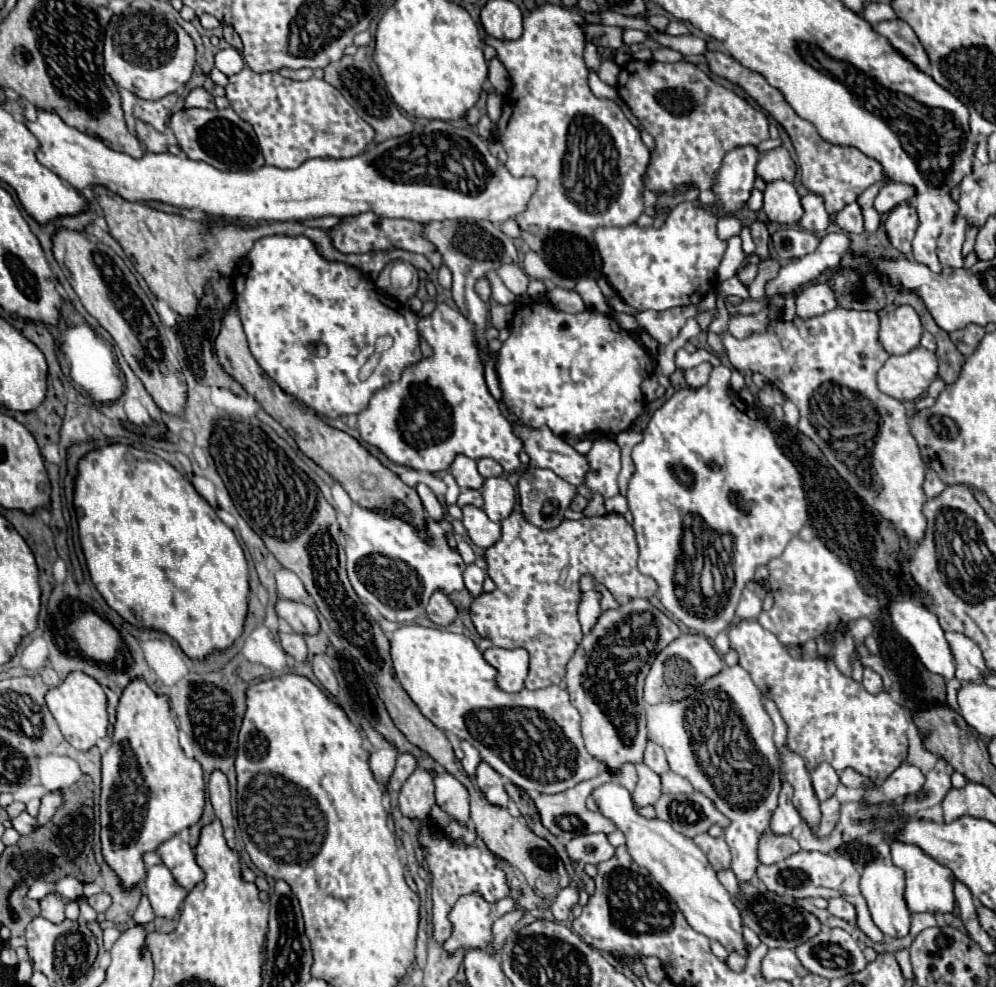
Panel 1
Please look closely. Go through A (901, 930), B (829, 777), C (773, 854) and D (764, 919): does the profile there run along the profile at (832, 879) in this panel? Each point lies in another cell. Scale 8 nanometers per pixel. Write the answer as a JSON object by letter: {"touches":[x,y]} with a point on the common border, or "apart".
{"A":{"touches":[872,918]},"B":"apart","C":{"touches":[780,861]},"D":{"touches":[775,892]}}

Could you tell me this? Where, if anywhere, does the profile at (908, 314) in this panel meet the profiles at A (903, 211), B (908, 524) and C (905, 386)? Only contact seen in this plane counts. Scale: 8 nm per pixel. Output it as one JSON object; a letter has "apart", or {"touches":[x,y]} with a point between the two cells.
{"A":"apart","B":{"touches":[879,339]},"C":{"touches":[906,353]}}

